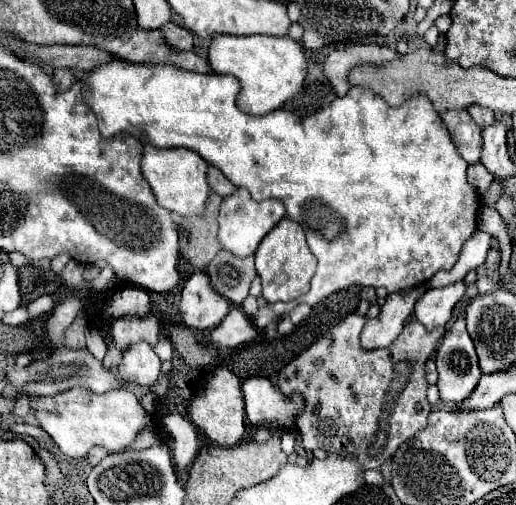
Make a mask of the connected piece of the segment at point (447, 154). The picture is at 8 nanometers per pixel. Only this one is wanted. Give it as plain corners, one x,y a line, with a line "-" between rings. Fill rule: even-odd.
113,58
105,64
99,64
97,68
85,72
79,80
83,82
85,104
95,112
103,138
115,138
123,132
131,134
133,138
139,138
139,130
141,130
141,138
145,138
145,142
149,142
151,146
157,146
157,148
183,146
183,148
199,152
209,164
219,168
235,186
247,188
251,198
257,202
267,200
267,198
279,198
287,208
287,216
303,226
307,246
319,260
315,276
311,280
311,290
309,290
309,294
305,294
301,298
301,302
307,302
311,306
315,306
317,302
321,302
329,294
339,292
339,290
349,288
349,286
355,286
355,284
373,286
373,288
383,286
383,288
387,288
387,292
399,292
403,288
423,284
435,272
451,270
455,266
463,244
477,228
477,212
479,212
481,204
479,204
479,194
467,182
467,176
465,176
467,162
461,160
461,154
457,152
455,144
451,142
451,136
449,136
445,122
435,112
435,108
427,96
417,96
417,98
405,102
403,106
393,108
381,96
377,96
373,90
363,88
363,86
353,86
347,96
335,98
329,106
325,106
319,112
313,112
309,116
303,116
303,118
289,112
289,110
275,110
275,112
269,112
267,116
253,116
253,114
245,114
237,108
241,84
231,74
217,74
217,72
199,74
199,72
181,70
181,68
171,66
171,64
141,64
141,62
137,64
137,62
129,62
123,58

